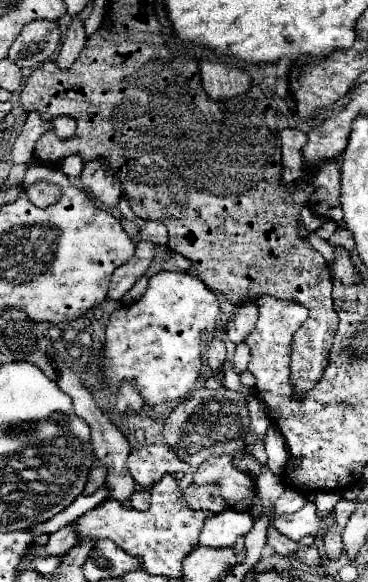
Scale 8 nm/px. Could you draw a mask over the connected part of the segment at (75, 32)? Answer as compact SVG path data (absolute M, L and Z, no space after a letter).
M75 16L69 30L67 30L67 38L63 40L57 56L55 56L55 64L59 70L69 70L71 64L77 60L77 56L81 54L83 46L85 46L85 28L83 28L83 22Z

